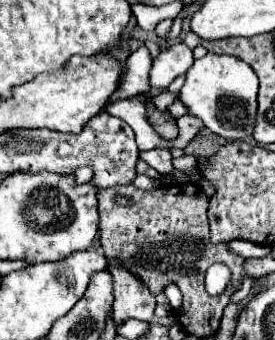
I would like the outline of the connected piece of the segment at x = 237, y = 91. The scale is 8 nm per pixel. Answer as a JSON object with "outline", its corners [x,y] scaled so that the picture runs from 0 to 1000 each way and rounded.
{"outline":[[[749,156],[676,209],[676,238],[647,268],[647,297],[669,303],[676,338],[720,344],[778,397],[822,415],[887,415],[916,403],[924,385],[931,274],[938,226],[902,185],[844,162]]]}

